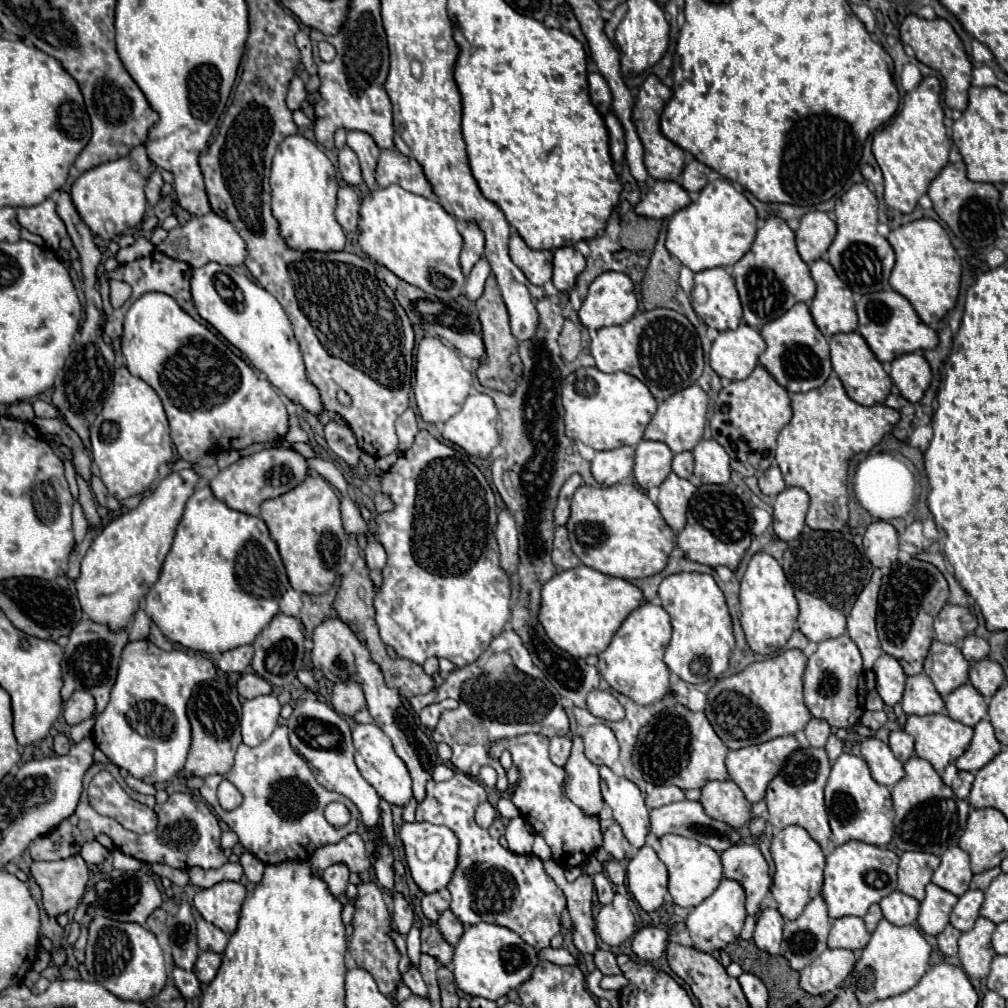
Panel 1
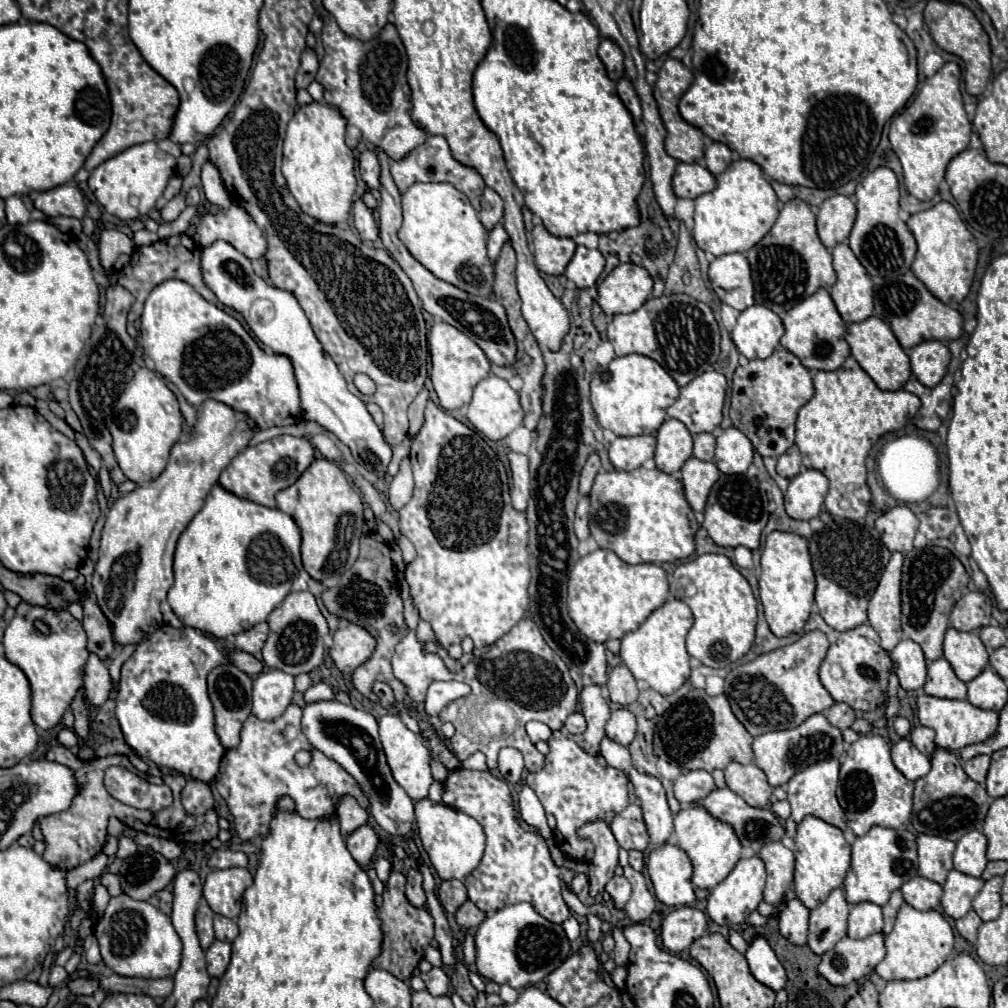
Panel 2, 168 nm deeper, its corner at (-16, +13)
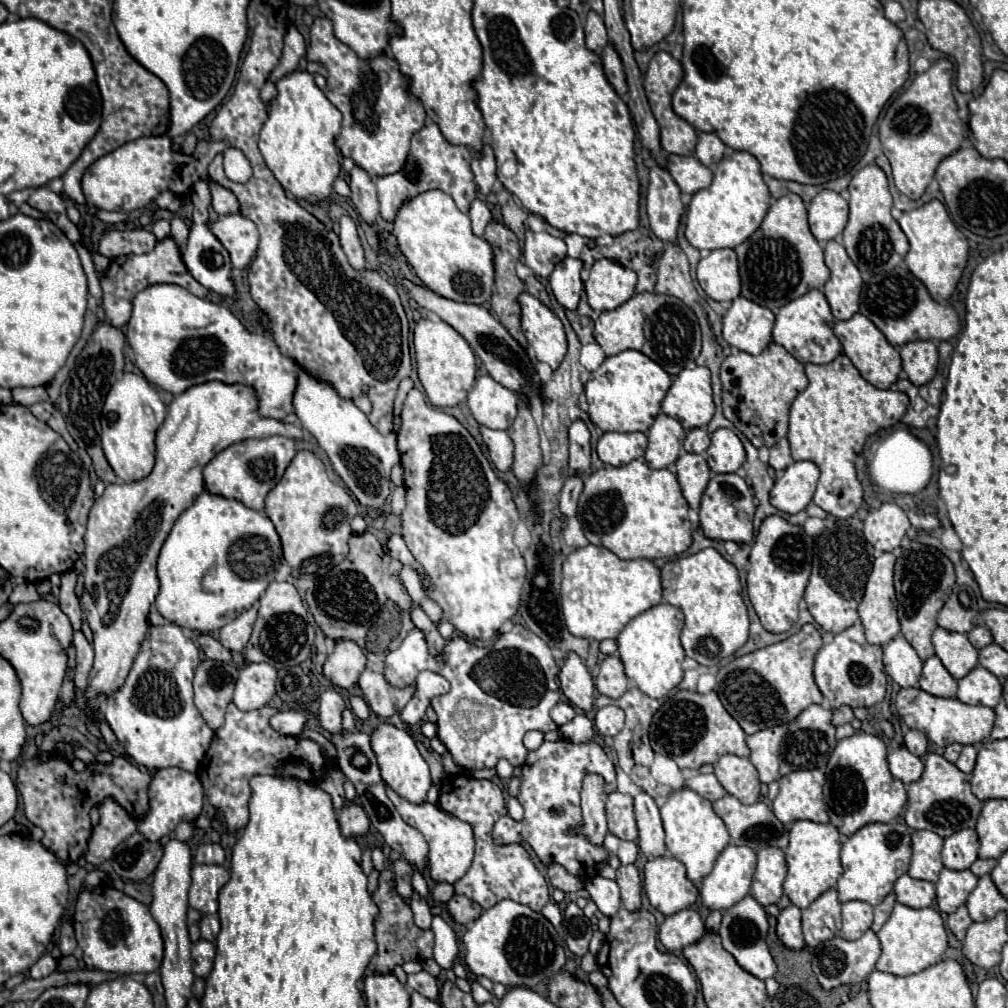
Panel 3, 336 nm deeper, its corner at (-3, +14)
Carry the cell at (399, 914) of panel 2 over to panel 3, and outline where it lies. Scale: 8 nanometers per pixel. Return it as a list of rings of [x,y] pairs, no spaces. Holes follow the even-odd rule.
[[[383,870],[379,874],[379,888],[373,894],[373,902],[379,908],[379,916],[375,920],[375,936],[377,936],[377,952],[369,962],[369,970],[389,974],[395,966],[401,966],[405,960],[417,960],[423,962],[427,958],[433,958],[433,932],[423,932],[413,922],[413,912],[409,904],[395,892],[395,878],[391,870]]]

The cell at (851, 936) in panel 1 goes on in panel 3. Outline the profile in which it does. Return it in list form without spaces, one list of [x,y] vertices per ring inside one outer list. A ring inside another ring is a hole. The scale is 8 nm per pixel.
[[[859,900],[845,902],[843,926],[839,930],[839,936],[845,940],[857,940],[859,936],[863,936],[865,930],[871,928],[871,920],[873,920],[873,906]]]

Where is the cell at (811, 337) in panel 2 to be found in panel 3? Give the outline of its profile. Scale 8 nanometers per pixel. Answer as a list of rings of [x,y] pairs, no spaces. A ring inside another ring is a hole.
[[[809,290],[801,298],[791,300],[779,310],[775,328],[773,328],[773,342],[783,346],[797,362],[829,364],[831,360],[835,360],[835,356],[841,352],[841,342],[833,334],[833,354],[823,354],[827,352],[825,346],[829,344],[829,340],[831,340],[831,310],[821,290]]]

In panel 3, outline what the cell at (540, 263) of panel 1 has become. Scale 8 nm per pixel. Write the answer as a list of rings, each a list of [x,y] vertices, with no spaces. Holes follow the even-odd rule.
[[[525,232],[525,246],[523,246],[523,258],[525,264],[541,278],[547,278],[555,264],[563,260],[565,254],[565,242],[559,236],[553,236],[549,232]]]

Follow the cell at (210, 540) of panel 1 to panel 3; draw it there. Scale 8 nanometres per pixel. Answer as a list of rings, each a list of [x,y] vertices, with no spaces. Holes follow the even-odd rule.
[[[205,490],[177,518],[159,552],[161,588],[155,606],[165,620],[181,628],[201,634],[217,632],[261,598],[281,562],[279,534],[263,512]]]

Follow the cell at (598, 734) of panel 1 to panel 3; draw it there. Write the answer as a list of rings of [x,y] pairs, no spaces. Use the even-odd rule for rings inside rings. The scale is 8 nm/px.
[[[605,706],[599,708],[595,714],[595,726],[601,736],[615,736],[621,732],[625,722],[625,714],[617,706]]]

